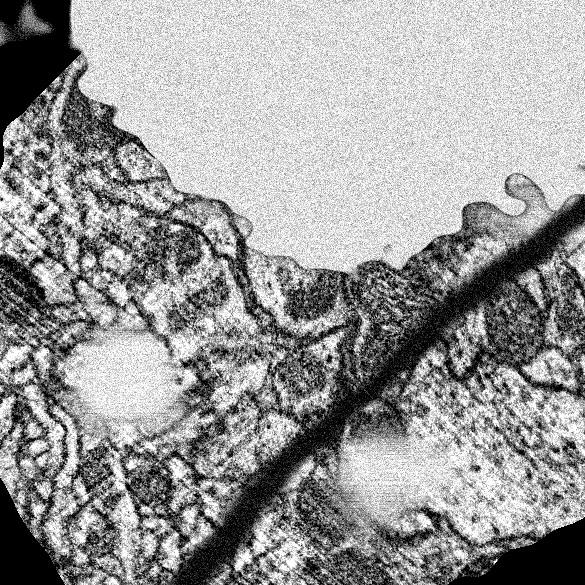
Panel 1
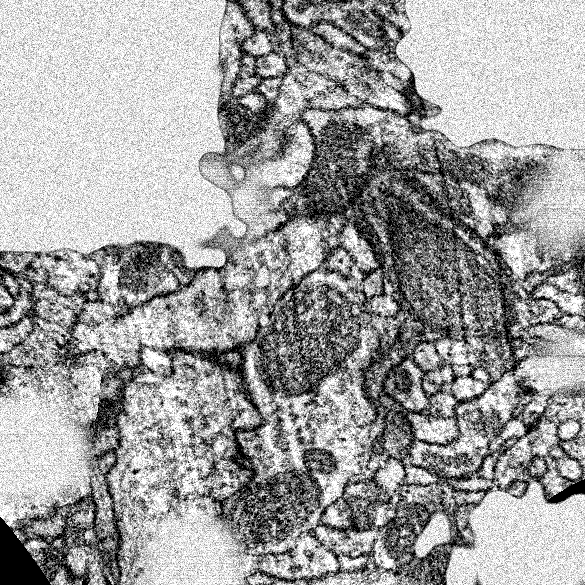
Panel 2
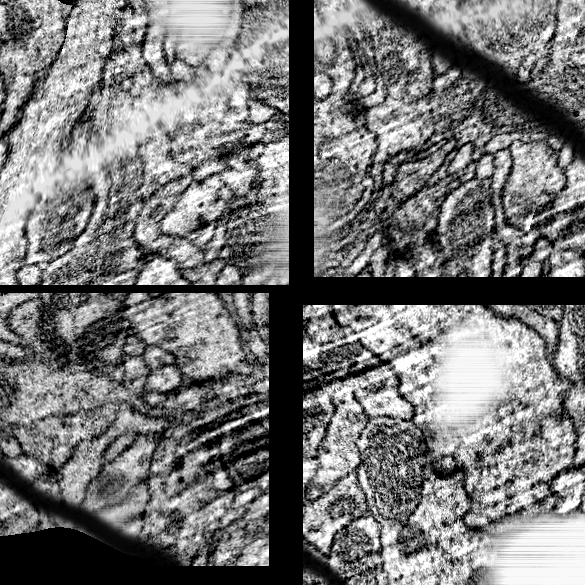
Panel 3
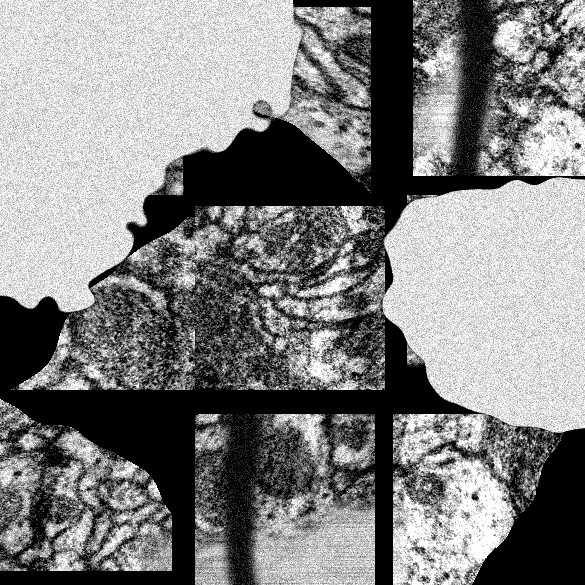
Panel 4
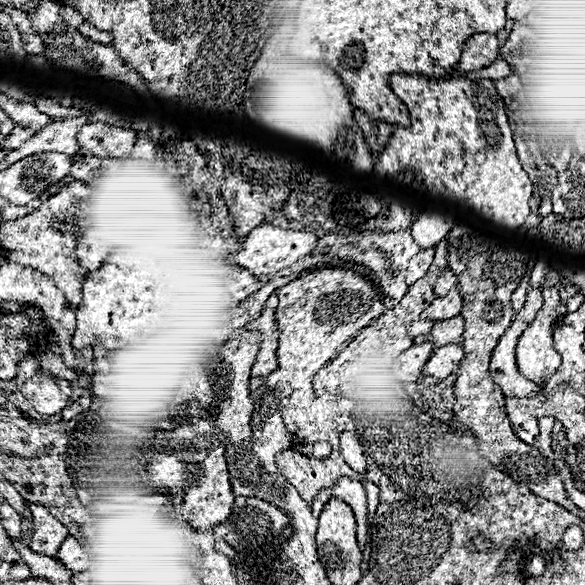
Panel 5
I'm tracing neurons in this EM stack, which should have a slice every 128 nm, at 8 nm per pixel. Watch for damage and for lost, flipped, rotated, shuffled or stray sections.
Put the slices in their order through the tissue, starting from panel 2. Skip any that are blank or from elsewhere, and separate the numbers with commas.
2, 3, 1, 5, 4

